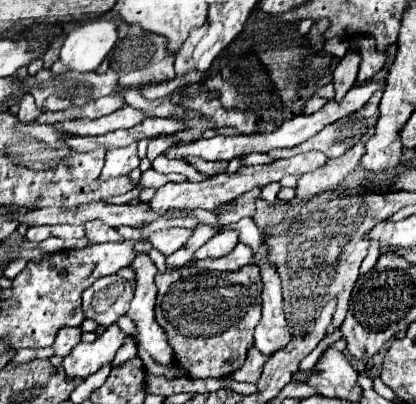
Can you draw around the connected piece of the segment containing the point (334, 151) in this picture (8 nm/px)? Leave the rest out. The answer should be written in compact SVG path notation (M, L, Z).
M378 90L368 104L356 112L354 116L342 118L340 122L328 124L324 130L320 130L316 136L308 138L306 142L302 142L300 146L294 148L286 148L286 150L274 150L270 152L274 158L290 158L296 156L300 152L308 152L308 150L320 150L324 152L328 158L338 158L342 156L346 150L350 150L368 128L376 126L378 120L378 102L382 98L382 90Z

